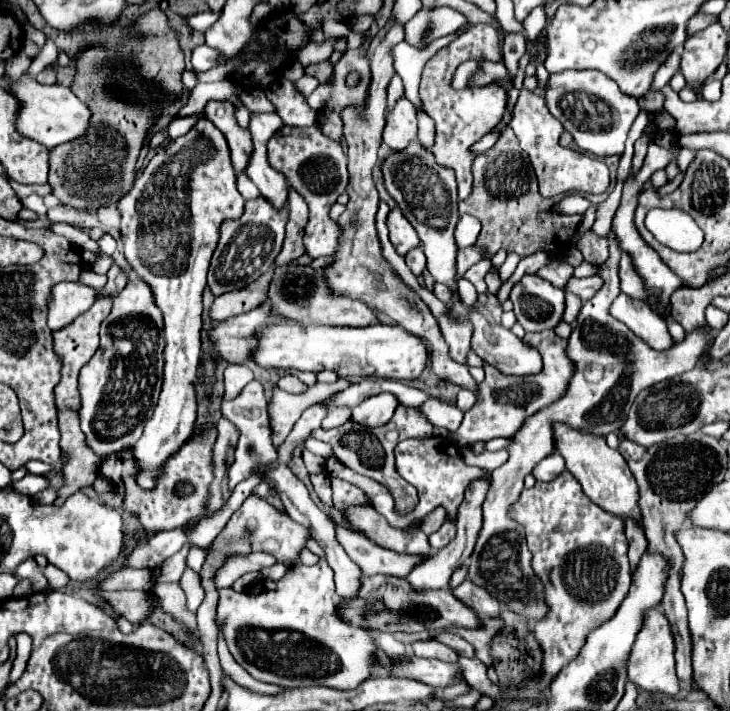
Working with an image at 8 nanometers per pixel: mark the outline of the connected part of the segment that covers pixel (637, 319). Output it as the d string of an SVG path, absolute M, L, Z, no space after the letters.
M620 293L614 307L610 307L610 315L622 321L636 337L648 341L648 345L656 351L666 351L674 345L666 321L658 317L644 301L634 301L634 297Z

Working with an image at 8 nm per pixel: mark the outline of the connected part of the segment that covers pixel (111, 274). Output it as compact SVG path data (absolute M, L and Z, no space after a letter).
M112 265L106 273L108 281L104 285L104 289L98 291L98 297L116 297L124 287L126 287L126 275L120 271L120 267Z

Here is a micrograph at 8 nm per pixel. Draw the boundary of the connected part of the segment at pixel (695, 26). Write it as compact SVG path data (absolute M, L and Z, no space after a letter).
M698 13L698 17L692 17L690 21L688 21L688 35L692 35L692 33L696 33L696 31L702 31L702 29L706 29L708 25L712 25L714 23L714 15L706 15L706 13Z

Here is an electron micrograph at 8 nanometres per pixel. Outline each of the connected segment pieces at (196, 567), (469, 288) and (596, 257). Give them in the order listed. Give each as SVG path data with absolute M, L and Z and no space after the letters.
M191 547L186 559L186 567L199 573L205 561L205 557L206 551L204 549Z
M466 279L458 281L458 293L460 293L460 301L462 301L464 307L472 307L477 301L478 293L476 288Z
M588 231L582 241L578 243L578 249L582 251L584 259L590 263L604 263L608 259L608 239L596 237L592 231Z

